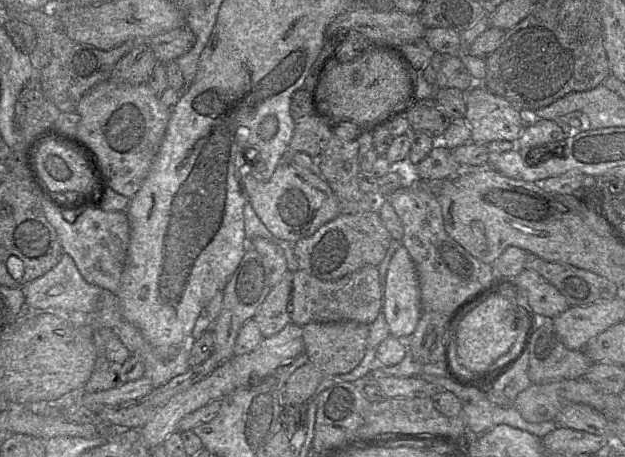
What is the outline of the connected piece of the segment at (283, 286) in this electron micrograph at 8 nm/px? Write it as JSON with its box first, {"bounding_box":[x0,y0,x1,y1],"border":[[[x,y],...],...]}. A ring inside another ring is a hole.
{"bounding_box":[254,271,294,337],"border":[[[286,271],[282,279],[273,286],[257,310],[254,320],[263,337],[279,333],[288,323],[290,317],[290,299],[294,272]]]}

